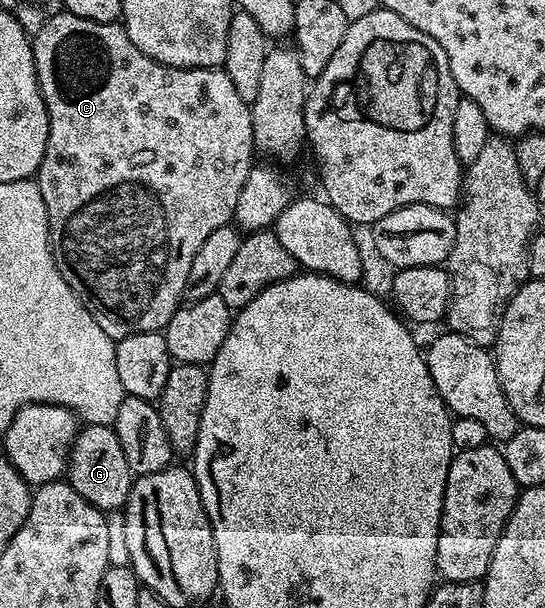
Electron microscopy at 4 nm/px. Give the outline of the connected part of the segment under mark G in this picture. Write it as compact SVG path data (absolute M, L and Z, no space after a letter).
M86 424L79 427L74 445L70 447L68 483L74 487L76 494L80 494L80 498L107 514L125 509L135 479L128 466L128 458L124 458L120 438L116 438L111 425Z

